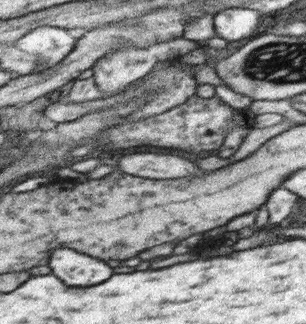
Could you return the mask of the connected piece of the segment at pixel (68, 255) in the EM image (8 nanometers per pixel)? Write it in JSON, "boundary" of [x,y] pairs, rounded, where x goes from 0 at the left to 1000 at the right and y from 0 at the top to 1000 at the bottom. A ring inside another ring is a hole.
{"boundary":[[[216,762],[170,775],[170,830],[235,886],[327,880],[373,849],[373,824],[346,806]]]}

